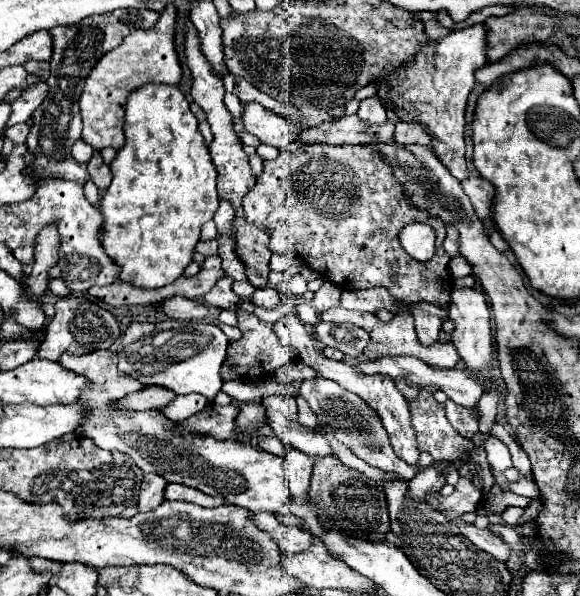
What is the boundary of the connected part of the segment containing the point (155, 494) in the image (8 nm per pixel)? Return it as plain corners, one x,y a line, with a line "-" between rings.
144,474
140,498
138,498
138,512
150,512
164,502
164,488
166,480
158,474

